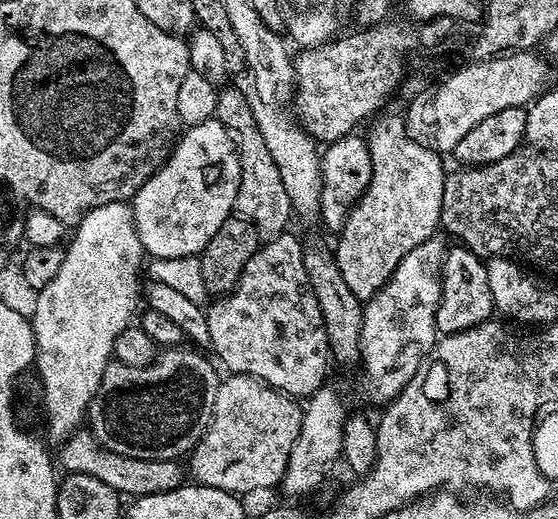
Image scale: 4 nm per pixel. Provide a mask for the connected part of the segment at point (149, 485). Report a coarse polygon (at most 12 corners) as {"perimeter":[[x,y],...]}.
{"perimeter":[[91,430],[59,445],[65,473],[124,498],[181,487],[181,461],[114,454]]}

